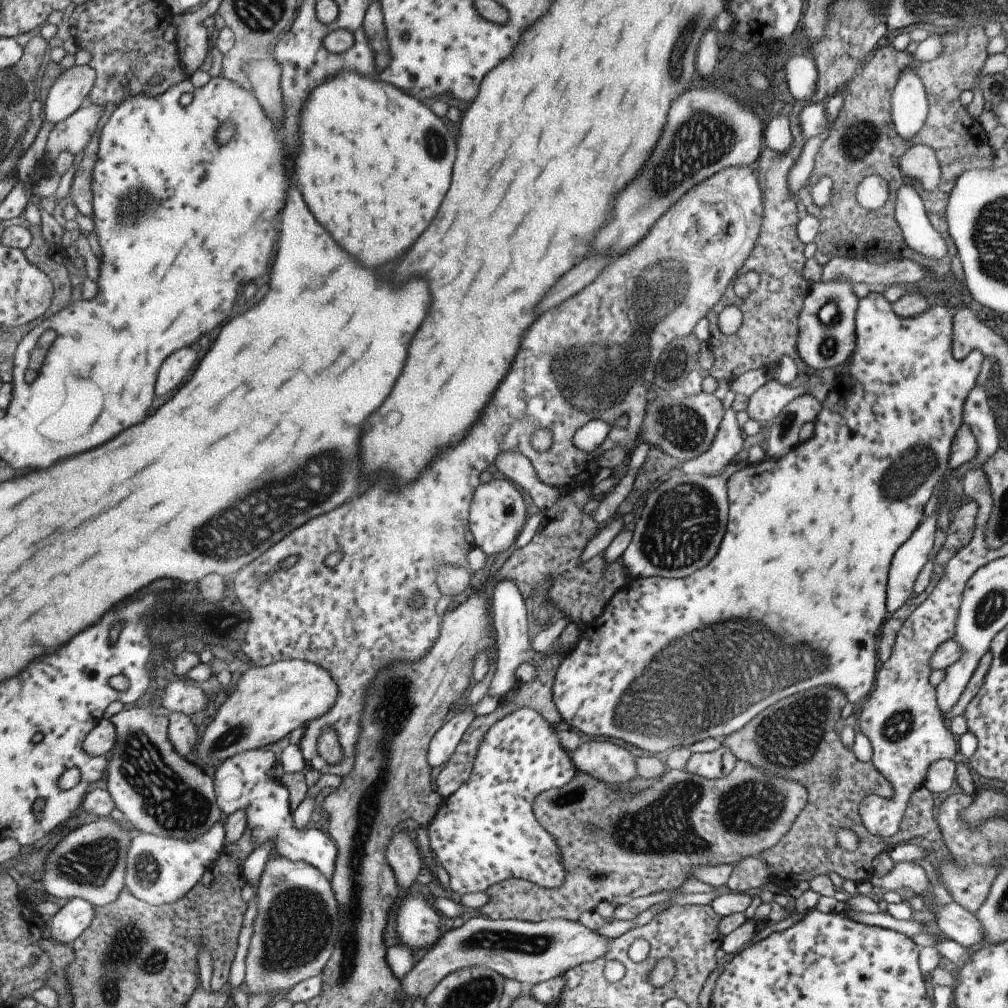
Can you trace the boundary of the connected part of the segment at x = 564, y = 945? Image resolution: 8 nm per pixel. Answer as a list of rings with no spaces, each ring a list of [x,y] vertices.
[[[484,916],[469,918],[459,928],[452,928],[441,935],[439,940],[422,954],[423,958],[401,980],[397,980],[401,986],[401,1002],[406,999],[411,1002],[419,999],[423,1002],[425,996],[436,988],[447,974],[469,966],[489,968],[505,979],[515,980],[528,987],[560,976],[577,964],[593,962],[595,958],[605,954],[607,942],[607,938],[585,928],[578,921],[571,922],[561,918],[541,920],[537,923],[516,919],[487,919]]]

